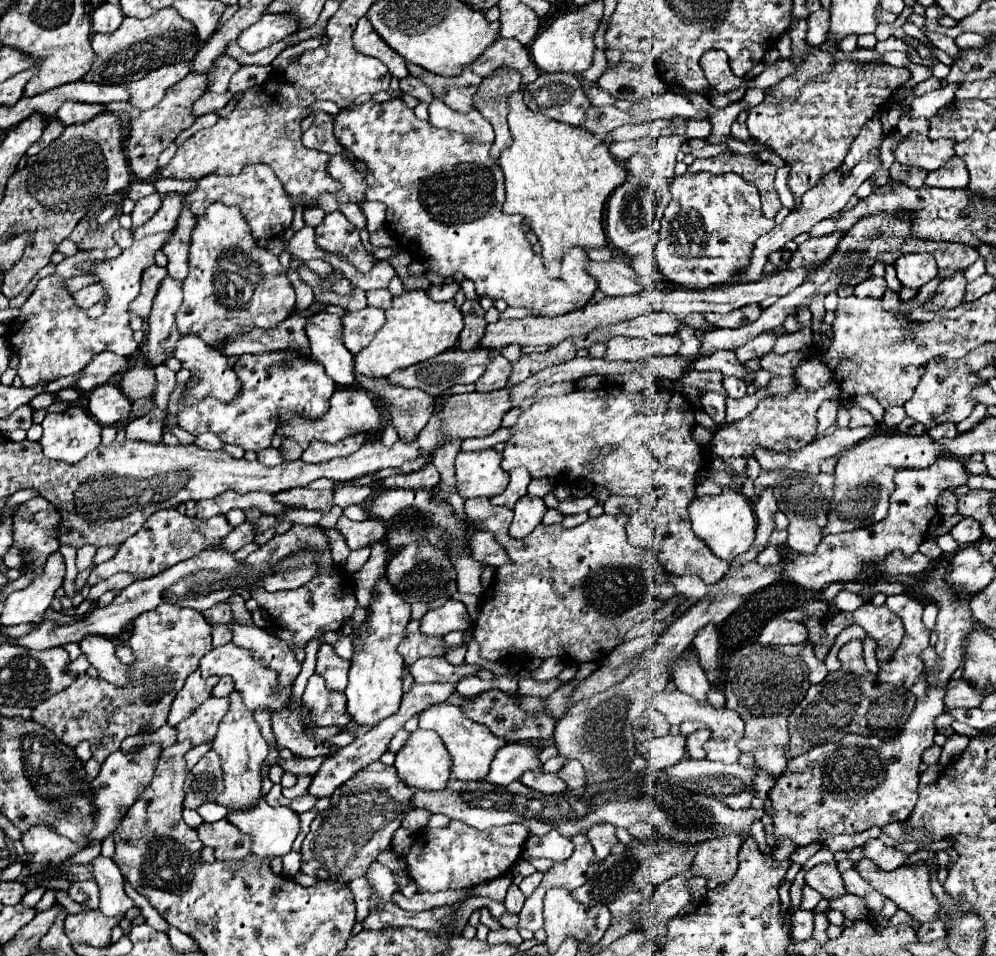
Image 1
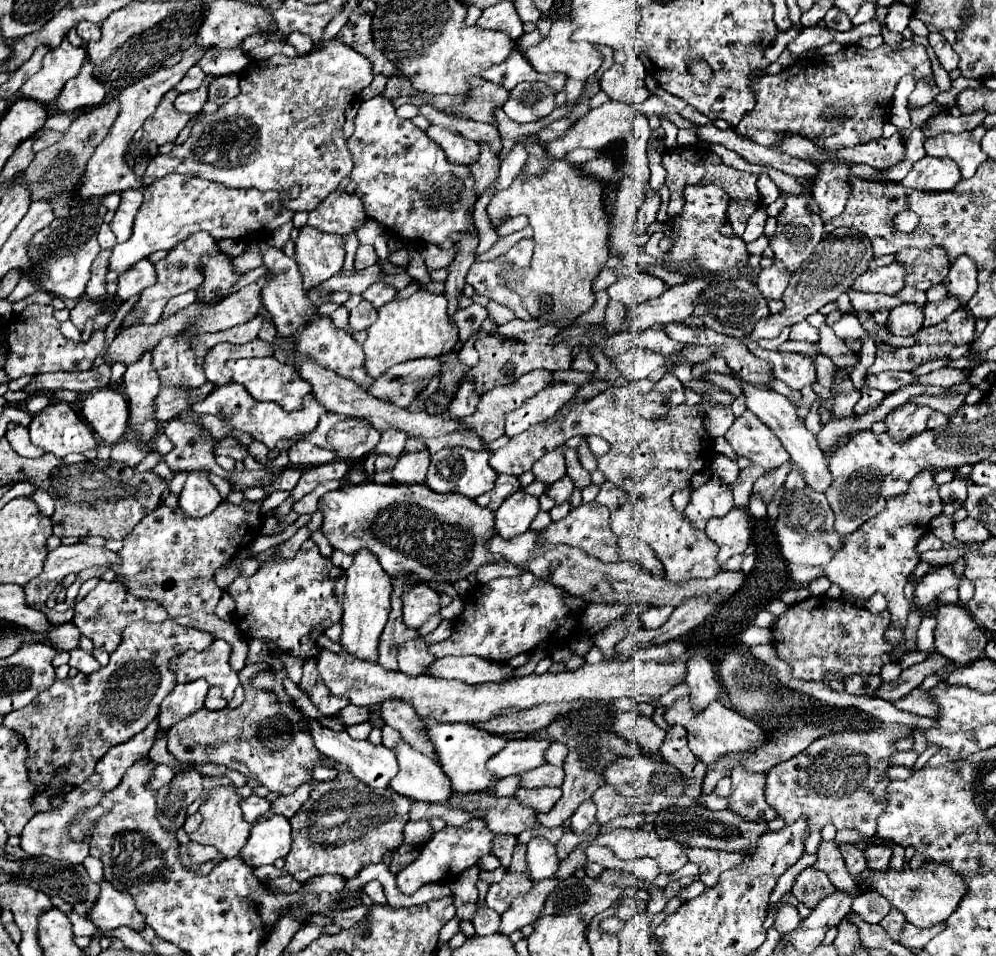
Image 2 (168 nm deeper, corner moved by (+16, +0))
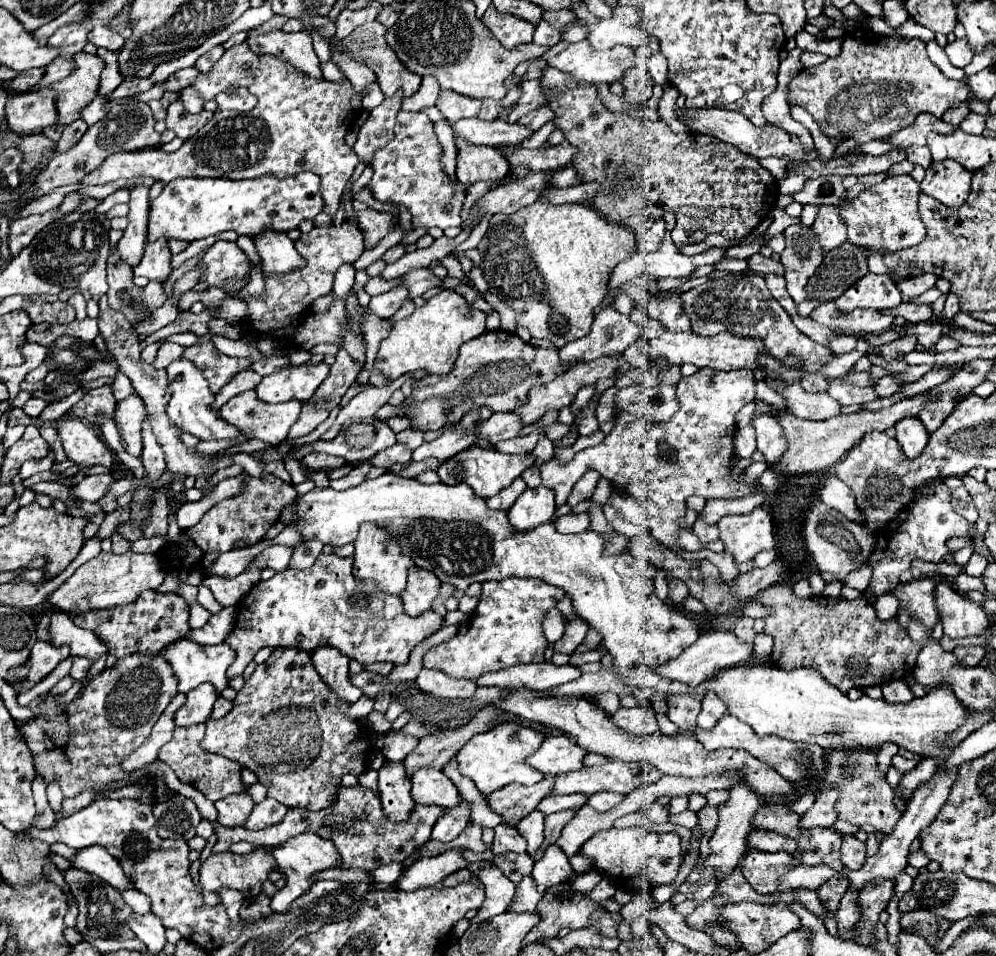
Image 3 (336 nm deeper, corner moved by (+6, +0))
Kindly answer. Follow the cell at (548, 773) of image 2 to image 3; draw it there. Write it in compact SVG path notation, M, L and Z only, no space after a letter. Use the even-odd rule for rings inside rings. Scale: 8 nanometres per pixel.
M548 775L530 787L510 783L510 785L498 789L496 793L492 793L488 797L488 801L490 801L492 811L502 815L502 821L506 823L514 815L526 817L530 811L536 809L538 801L542 801L542 797L552 793L552 789L554 789L554 775Z

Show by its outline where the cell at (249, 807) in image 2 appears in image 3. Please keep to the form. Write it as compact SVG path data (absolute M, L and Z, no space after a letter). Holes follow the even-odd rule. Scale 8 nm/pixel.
M248 793L228 795L214 803L218 809L218 821L224 827L244 827L246 817L250 817L254 809L254 801Z

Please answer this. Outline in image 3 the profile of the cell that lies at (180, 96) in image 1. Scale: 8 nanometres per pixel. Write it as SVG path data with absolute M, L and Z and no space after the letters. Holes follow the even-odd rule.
M176 99L168 109L166 109L166 129L172 129L176 137L180 139L190 139L198 129L202 129L208 121L212 119L212 111L200 111L198 115L190 115L184 107L182 101Z

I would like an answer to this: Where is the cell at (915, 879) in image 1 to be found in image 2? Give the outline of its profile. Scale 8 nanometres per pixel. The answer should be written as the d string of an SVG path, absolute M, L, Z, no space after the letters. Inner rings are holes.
M924 863L918 869L904 869L900 873L894 869L888 869L886 873L876 873L872 875L872 889L884 895L896 909L904 913L908 923L916 927L930 927L944 923L958 909L960 899L968 891L960 875L948 869L948 865L936 865L936 863Z

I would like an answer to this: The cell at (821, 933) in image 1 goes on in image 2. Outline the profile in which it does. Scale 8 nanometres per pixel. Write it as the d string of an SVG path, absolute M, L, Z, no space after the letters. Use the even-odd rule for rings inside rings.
M782 905L776 907L776 915L774 915L774 927L784 935L790 933L792 929L796 929L796 925L800 925L802 917L798 915L798 909L792 905Z

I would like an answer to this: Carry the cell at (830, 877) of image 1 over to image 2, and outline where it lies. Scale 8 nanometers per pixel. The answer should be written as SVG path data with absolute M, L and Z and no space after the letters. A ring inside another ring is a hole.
M806 867L798 875L798 879L792 887L792 893L800 903L814 909L818 905L818 901L822 901L824 897L828 897L828 893L832 893L832 889L834 889L834 885L830 883L830 879L824 871L816 871L812 867Z

